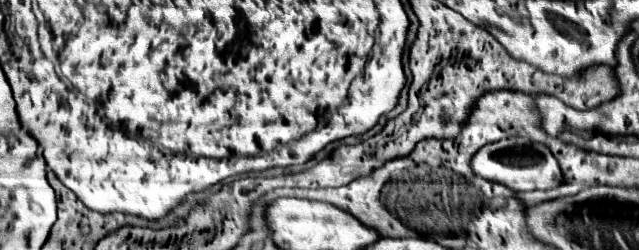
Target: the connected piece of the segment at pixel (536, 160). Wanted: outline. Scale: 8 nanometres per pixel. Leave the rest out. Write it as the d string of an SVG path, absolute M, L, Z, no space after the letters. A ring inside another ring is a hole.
M514 136L514 138L506 138L506 140L498 140L498 142L482 146L472 156L470 168L474 174L478 174L490 182L502 184L510 190L516 190L516 192L548 190L562 182L562 170L560 170L556 158L552 156L552 152L544 144L532 142L522 136Z

